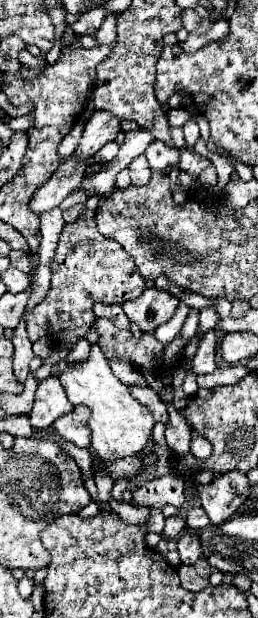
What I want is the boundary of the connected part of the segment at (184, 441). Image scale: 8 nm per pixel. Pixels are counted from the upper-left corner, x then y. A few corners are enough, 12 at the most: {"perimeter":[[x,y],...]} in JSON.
{"perimeter":[[166,402],[170,422],[166,444],[178,454],[190,450],[192,430],[172,402]]}

